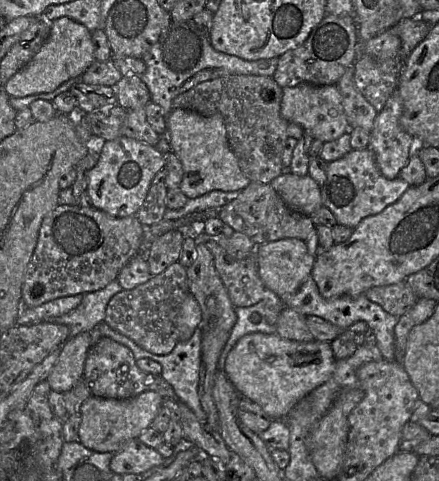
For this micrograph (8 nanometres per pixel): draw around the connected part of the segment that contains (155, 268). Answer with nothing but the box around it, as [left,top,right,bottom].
[148,230,184,276]

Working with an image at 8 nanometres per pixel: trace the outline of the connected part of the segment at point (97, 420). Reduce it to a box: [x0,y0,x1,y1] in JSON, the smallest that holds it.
[79,391,163,452]

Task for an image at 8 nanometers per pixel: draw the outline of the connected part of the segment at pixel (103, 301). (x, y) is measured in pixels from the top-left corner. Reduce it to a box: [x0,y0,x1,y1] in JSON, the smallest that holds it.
[44,280,122,338]

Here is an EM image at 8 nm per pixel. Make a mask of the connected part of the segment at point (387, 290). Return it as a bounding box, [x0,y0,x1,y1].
[365,281,418,317]

